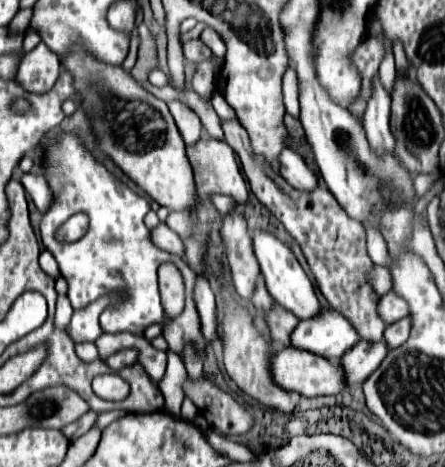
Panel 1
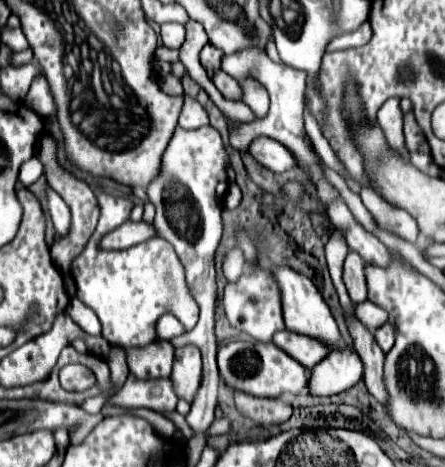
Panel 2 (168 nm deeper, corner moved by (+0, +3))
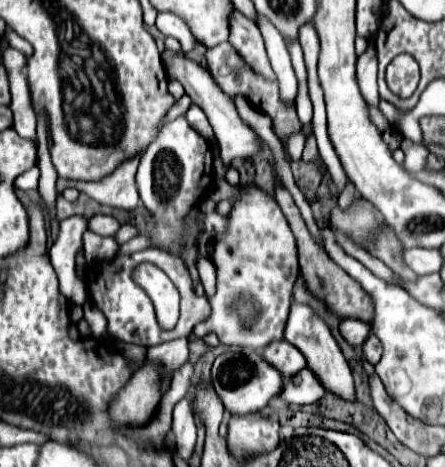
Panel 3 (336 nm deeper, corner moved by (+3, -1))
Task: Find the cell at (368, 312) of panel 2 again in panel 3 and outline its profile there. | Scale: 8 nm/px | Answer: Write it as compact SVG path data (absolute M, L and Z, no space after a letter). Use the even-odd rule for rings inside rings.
M343 318L341 320L341 336L351 344L351 346L359 346L367 340L367 336L371 334L371 324L359 320L359 318Z

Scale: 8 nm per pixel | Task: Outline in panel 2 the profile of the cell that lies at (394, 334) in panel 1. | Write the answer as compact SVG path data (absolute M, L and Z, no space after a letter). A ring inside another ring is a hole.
M384 324L382 328L376 330L374 338L378 340L378 346L382 348L382 352L388 352L394 344L394 326L392 324Z

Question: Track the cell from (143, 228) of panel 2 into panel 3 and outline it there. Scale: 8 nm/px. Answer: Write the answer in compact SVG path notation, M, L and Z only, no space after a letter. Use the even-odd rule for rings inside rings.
M87 230L83 234L83 248L87 262L95 262L95 260L111 260L111 256L117 254L119 244L115 238L105 238Z

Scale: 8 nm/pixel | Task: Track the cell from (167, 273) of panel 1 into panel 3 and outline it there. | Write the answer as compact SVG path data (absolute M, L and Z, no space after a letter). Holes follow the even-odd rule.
M225 180L215 182L211 194L215 202L233 196L235 202L229 214L231 230L215 238L213 264L217 268L217 294L209 300L211 316L193 334L203 338L207 332L215 332L221 344L263 350L271 340L283 338L291 306L291 284L295 284L295 268L299 268L297 246L285 214L269 194L259 188L233 188Z

